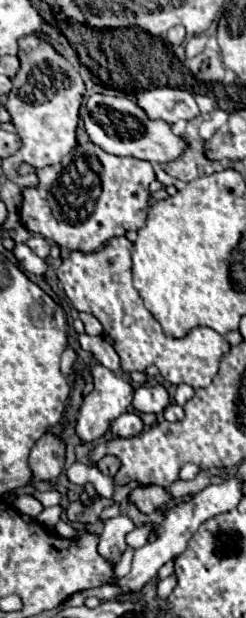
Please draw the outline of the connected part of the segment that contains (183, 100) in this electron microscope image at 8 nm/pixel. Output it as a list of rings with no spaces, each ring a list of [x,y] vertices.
[[[175,87],[141,89],[136,98],[138,107],[144,109],[148,119],[162,119],[170,125],[174,125],[180,119],[190,121],[200,115],[196,99],[184,89]]]

